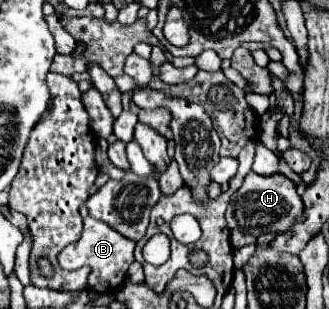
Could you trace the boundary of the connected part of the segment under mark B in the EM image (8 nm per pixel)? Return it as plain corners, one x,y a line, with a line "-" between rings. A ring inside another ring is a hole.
86,218
84,220
84,232
82,238
76,244
66,246
58,260
60,266
66,270
76,270
80,266
90,266
92,274
88,278
88,286
94,292
104,292
104,290
116,290
124,278
126,278
126,270
128,266
134,262
134,242
130,242
128,238
124,238
122,234
118,234
114,228
110,228
108,224
96,220
96,218

